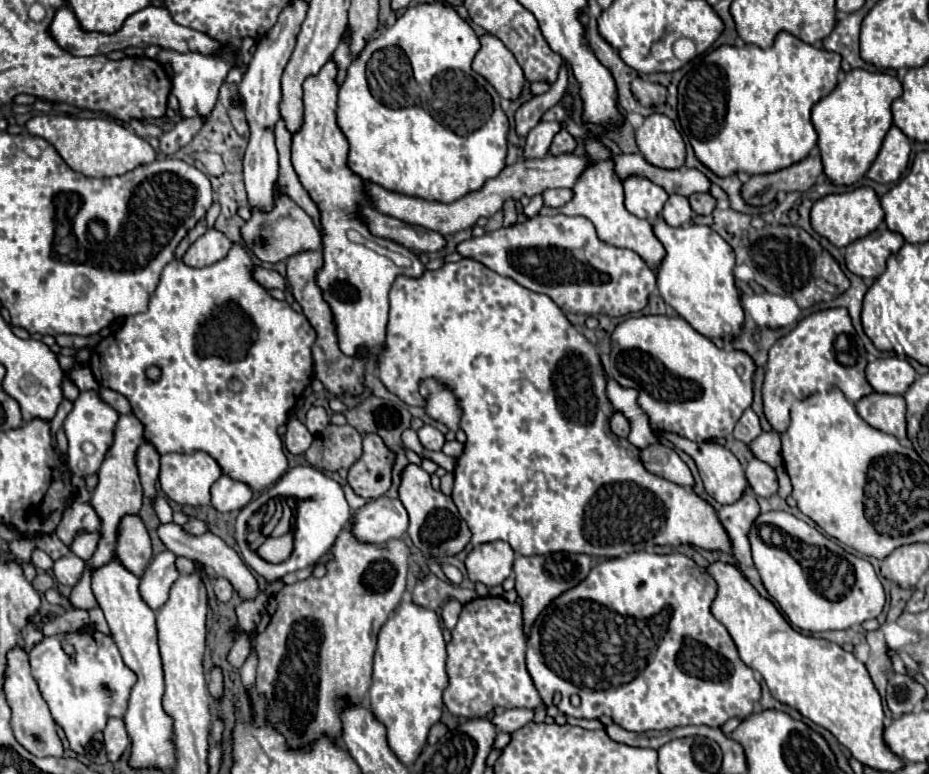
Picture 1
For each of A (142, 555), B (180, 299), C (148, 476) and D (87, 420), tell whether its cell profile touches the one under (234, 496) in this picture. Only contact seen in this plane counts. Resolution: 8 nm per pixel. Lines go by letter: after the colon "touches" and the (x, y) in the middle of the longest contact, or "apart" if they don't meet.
A: apart
B: touches (240, 481)
C: apart
D: apart

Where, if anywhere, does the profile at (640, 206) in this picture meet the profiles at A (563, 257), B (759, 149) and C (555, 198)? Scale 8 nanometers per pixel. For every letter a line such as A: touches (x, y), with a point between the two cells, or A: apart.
A: apart
B: apart
C: apart

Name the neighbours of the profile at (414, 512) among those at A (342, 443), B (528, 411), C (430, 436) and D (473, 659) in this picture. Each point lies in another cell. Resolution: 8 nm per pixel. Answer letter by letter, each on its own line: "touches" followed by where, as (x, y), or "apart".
A: apart
B: touches (463, 519)
C: apart
D: apart

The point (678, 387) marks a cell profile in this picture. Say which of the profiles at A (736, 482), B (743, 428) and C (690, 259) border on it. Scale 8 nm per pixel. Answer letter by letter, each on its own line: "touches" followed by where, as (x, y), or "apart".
A: touches (682, 436)
B: touches (739, 419)
C: touches (693, 327)

